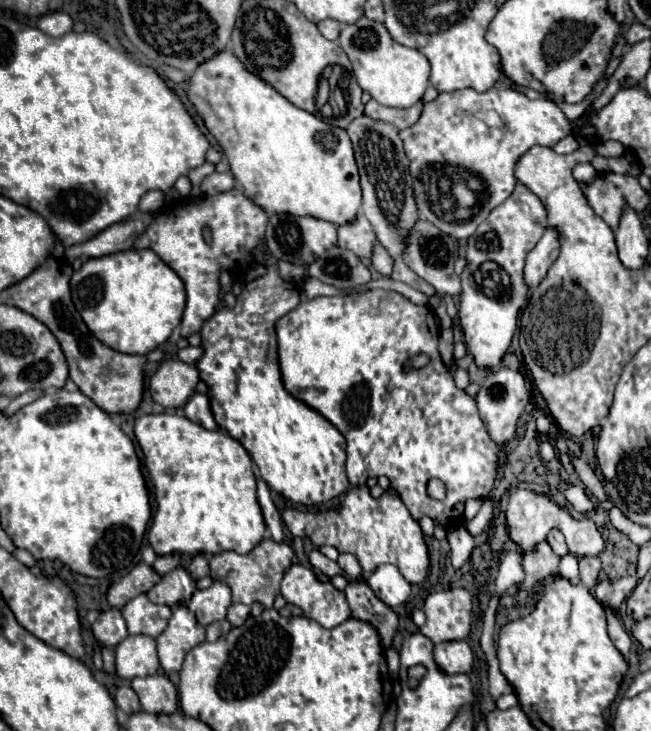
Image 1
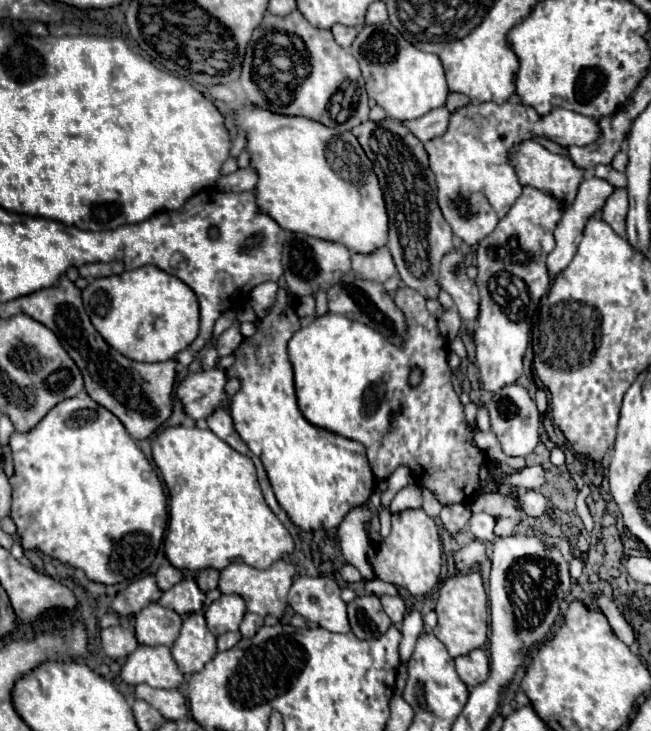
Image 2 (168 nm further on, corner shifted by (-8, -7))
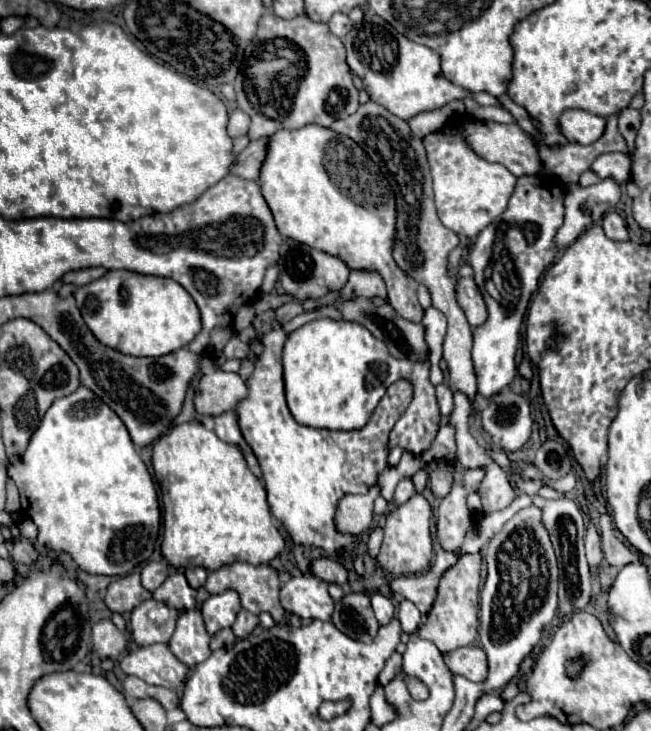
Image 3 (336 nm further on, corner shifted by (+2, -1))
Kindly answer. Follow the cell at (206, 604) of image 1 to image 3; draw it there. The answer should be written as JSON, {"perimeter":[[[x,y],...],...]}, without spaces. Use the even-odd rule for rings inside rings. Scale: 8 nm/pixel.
{"perimeter":[[[226,590],[222,594],[210,596],[204,604],[202,604],[202,614],[204,614],[204,622],[206,622],[206,630],[208,634],[216,634],[222,628],[228,628],[234,624],[236,614],[240,612],[240,596],[234,590]]]}

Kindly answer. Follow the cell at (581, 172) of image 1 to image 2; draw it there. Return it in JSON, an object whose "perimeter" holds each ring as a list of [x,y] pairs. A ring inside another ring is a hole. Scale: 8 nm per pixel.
{"perimeter":[[[596,176],[586,178],[580,184],[574,204],[564,210],[560,224],[554,230],[556,248],[548,254],[548,260],[546,260],[550,276],[560,274],[572,262],[576,248],[582,240],[584,224],[588,222],[590,216],[596,216],[600,212],[600,208],[604,206],[604,200],[612,194],[612,190],[614,190],[612,184]]]}

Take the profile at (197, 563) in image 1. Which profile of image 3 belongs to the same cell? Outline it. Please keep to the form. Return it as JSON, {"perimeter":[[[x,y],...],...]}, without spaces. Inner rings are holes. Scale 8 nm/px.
{"perimeter":[[[188,566],[188,568],[184,570],[184,574],[186,574],[186,580],[188,580],[188,584],[190,584],[192,588],[200,588],[200,586],[204,586],[208,572],[206,572],[204,568],[198,568],[198,566]]]}

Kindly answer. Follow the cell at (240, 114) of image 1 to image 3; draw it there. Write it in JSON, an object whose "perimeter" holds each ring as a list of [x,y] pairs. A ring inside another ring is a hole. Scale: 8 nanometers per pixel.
{"perimeter":[[[304,126],[298,130],[280,130],[270,138],[268,156],[260,170],[262,196],[272,210],[276,228],[284,238],[308,244],[320,252],[340,258],[350,270],[378,272],[388,288],[390,306],[410,322],[420,322],[424,308],[416,298],[416,290],[410,288],[406,272],[394,262],[392,246],[396,236],[396,196],[388,186],[388,180],[380,168],[370,160],[370,156],[350,138],[336,134],[322,126]]]}

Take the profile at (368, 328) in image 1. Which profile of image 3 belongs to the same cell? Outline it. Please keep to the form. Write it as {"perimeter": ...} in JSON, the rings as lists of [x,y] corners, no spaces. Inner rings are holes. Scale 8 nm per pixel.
{"perimeter":[[[330,318],[312,320],[308,324],[304,324],[302,328],[294,330],[292,334],[288,334],[282,360],[284,360],[284,384],[286,384],[288,408],[298,424],[304,424],[310,428],[328,428],[328,430],[362,428],[370,420],[380,398],[386,394],[386,388],[400,378],[408,380],[414,386],[414,400],[410,402],[410,408],[400,416],[400,420],[392,428],[390,448],[402,446],[404,450],[412,452],[414,456],[420,456],[424,450],[430,448],[430,444],[438,432],[440,412],[438,412],[438,404],[436,404],[436,396],[434,396],[434,386],[428,380],[428,374],[430,374],[428,362],[406,362],[406,360],[392,358],[390,352],[386,350],[386,344],[380,342],[378,338],[374,338],[364,326],[346,322],[346,320],[334,322]]]}

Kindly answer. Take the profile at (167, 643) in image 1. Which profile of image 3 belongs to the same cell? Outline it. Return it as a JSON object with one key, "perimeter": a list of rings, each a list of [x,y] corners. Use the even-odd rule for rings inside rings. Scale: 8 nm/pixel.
{"perimeter":[[[198,608],[180,614],[176,632],[172,634],[168,646],[172,654],[184,662],[188,668],[204,662],[210,656],[210,634],[204,628],[202,612]]]}

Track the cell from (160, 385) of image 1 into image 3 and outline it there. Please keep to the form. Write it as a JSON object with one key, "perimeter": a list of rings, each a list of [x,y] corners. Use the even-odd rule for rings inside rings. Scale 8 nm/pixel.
{"perimeter":[[[216,370],[200,378],[194,404],[200,414],[220,416],[228,410],[234,410],[236,404],[246,398],[246,394],[246,382],[238,374]]]}

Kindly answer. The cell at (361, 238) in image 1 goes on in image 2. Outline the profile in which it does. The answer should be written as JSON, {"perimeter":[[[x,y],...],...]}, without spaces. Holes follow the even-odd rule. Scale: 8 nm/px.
{"perimeter":[[[382,246],[368,254],[352,254],[352,272],[360,278],[384,282],[386,278],[396,274],[396,266],[388,248]]]}

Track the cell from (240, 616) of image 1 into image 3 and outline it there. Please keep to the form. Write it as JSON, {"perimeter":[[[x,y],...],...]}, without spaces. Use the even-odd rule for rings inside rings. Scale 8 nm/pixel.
{"perimeter":[[[240,610],[238,612],[238,618],[236,618],[234,626],[232,626],[232,630],[234,630],[234,634],[238,638],[246,638],[256,626],[258,626],[258,616],[256,614],[250,614],[248,610]]]}

